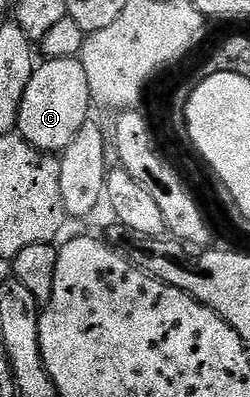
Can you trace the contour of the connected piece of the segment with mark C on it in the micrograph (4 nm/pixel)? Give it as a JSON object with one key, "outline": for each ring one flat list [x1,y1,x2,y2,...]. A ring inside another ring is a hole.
{"outline":[[80,57,50,58,42,63,34,69,27,92,23,92,16,133,26,138,36,150,60,152,75,140,75,132,90,121,87,72,83,72]]}

